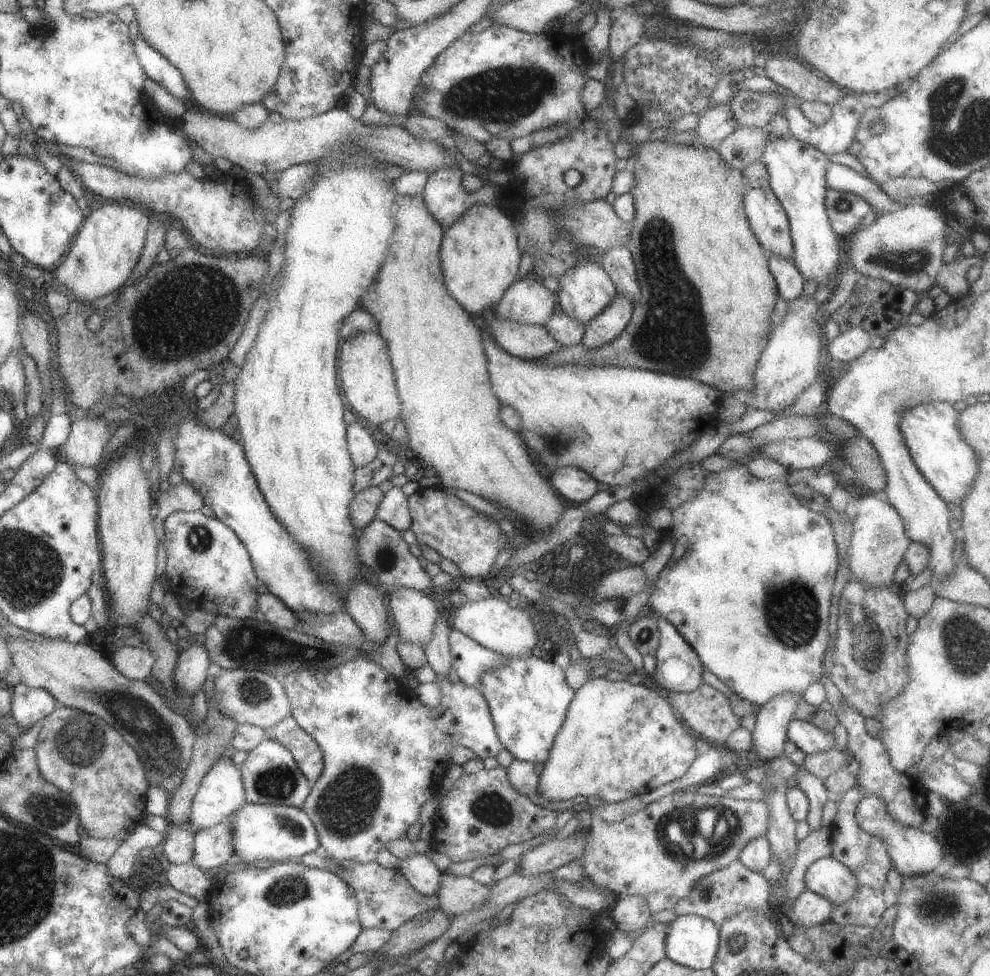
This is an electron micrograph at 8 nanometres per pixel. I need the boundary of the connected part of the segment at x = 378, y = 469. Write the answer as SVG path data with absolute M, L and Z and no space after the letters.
M386 449L377 450L376 456L363 467L355 467L353 470L353 492L365 490L367 486L377 486L385 480L390 480L393 473L393 465L405 455L395 455Z

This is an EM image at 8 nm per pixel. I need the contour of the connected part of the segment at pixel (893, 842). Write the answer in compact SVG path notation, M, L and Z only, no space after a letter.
M865 796L859 800L853 820L862 832L875 836L883 842L887 855L892 861L892 866L900 876L919 876L919 874L932 872L940 860L943 860L940 846L931 833L923 832L920 828L913 828L913 826L907 826L907 824L895 820L895 816L891 816L891 812L887 812L885 802L877 796Z

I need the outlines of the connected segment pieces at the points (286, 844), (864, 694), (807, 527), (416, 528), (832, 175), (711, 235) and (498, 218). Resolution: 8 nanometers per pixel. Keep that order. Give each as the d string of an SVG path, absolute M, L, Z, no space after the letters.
M245 802L226 822L231 824L233 856L244 863L261 865L263 859L267 859L267 863L291 861L318 848L315 826L300 807Z
M849 578L837 600L836 643L831 654L828 679L855 712L859 712L863 719L871 719L881 708L879 704L885 704L899 694L907 680L907 615L900 590L892 587L867 588L859 580Z
M745 465L719 472L706 472L703 482L705 482L703 488L697 492L697 496L693 500L687 500L685 504L681 502L679 506L669 509L670 523L667 528L661 529L660 533L663 540L671 542L672 553L654 581L645 611L663 616L663 619L679 632L679 635L695 652L703 670L717 677L739 699L761 706L779 694L800 696L809 684L819 681L822 659L828 648L829 606L839 558L831 526L825 516L802 506L791 494L786 482L759 480L759 478L751 476Z
M419 488L413 492L411 496L406 498L406 506L410 517L410 526L408 530L413 534L416 544L419 547L431 548L437 552L441 559L449 560L459 569L460 577L465 577L471 580L485 579L490 573L495 556L499 554L499 550L506 546L508 540L495 522L489 522L487 518L479 516L475 510L471 510L465 502L461 502L459 498L452 495L447 495L438 488Z
M830 163L824 174L824 184L826 188L837 190L837 192L849 193L859 196L864 202L867 202L877 214L893 212L899 210L902 206L889 200L873 180L866 175L858 174L841 164Z
M659 139L639 143L629 165L635 182L630 190L634 215L629 222L627 248L639 282L639 299L633 305L631 317L615 340L599 348L585 348L579 342L575 346L553 350L539 362L612 365L661 372L667 376L687 377L722 394L751 390L755 386L751 372L767 340L767 324L775 304L777 286L769 273L766 253L751 233L743 212L741 200L747 185L740 170L729 168L714 148L661 144Z
M471 204L443 231L439 248L443 284L464 312L481 314L496 306L507 288L518 280L516 272L521 255L513 215L501 206Z

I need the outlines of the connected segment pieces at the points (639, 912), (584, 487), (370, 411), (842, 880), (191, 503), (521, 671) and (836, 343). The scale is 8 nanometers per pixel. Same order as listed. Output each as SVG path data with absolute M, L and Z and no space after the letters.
M628 895L616 900L610 909L610 915L616 929L630 933L643 928L648 922L650 913L647 900L644 900L643 896Z
M565 466L555 468L550 476L551 486L557 490L561 497L572 504L587 502L591 496L597 493L597 480L593 480L583 470Z
M359 332L341 342L337 350L337 378L343 398L347 400L347 408L351 406L359 421L379 427L399 414L399 400L387 350L375 332Z
M830 856L817 858L817 860L811 862L809 867L805 868L803 881L806 890L829 898L835 905L842 904L855 894L855 878L851 876L851 872L849 872L845 866L842 866L837 860L834 860Z
M181 480L177 484L170 485L156 494L153 503L157 507L159 518L166 518L171 512L200 510L203 505L203 496L191 482Z
M532 655L525 659L511 657L503 668L483 672L478 690L487 702L501 747L515 760L543 764L575 694L567 686L565 672L553 662Z
M851 326L851 328L839 332L831 342L828 342L825 350L832 361L846 363L868 350L870 340L871 335L864 332L859 326Z

